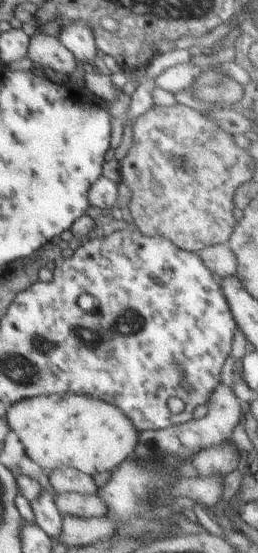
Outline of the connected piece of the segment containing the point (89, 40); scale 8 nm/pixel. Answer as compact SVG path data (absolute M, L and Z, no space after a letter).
M69 23L69 27L61 27L59 41L68 49L79 62L84 65L92 64L97 54L96 36L89 23Z

